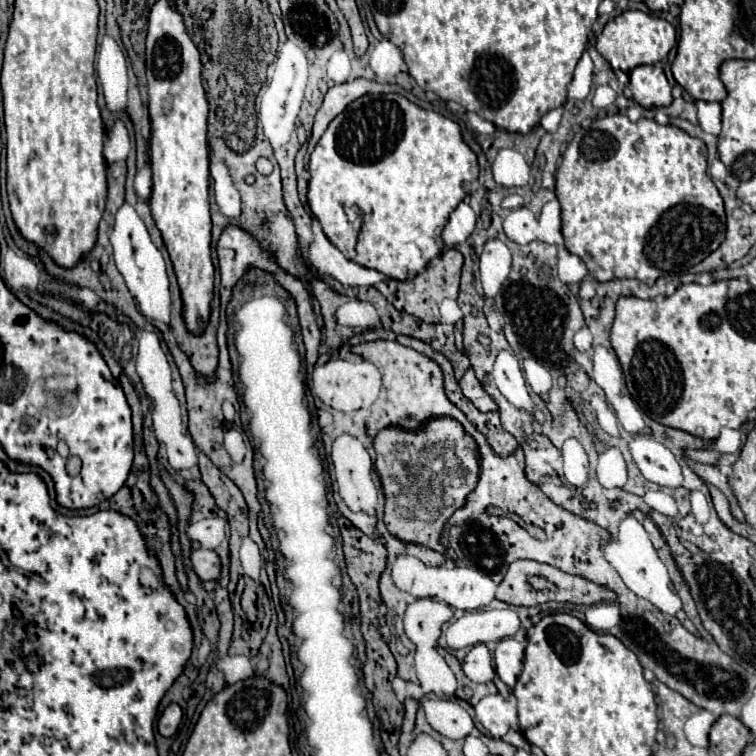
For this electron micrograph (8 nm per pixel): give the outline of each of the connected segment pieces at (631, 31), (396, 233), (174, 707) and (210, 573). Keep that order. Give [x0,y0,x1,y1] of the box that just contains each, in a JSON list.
[[596,12,677,72],[308,94,479,280],[158,704,182,738],[192,550,220,580]]

